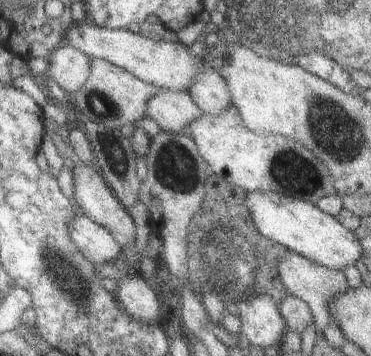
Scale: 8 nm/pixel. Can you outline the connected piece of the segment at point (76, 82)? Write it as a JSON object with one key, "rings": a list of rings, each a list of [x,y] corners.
{"rings":[[[59,44],[57,48],[53,48],[47,64],[49,68],[45,74],[51,76],[65,94],[79,90],[91,72],[91,58],[67,44]]]}

